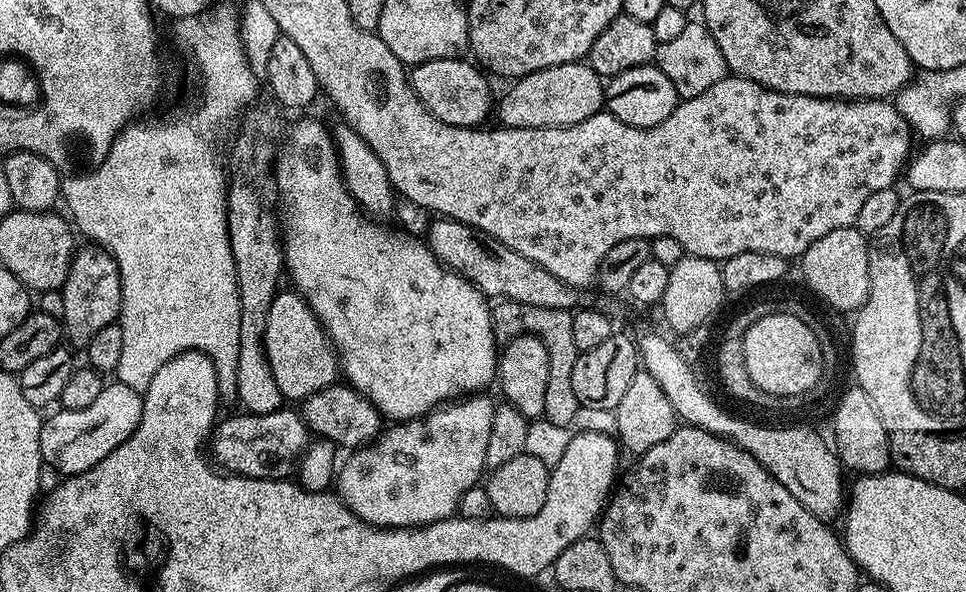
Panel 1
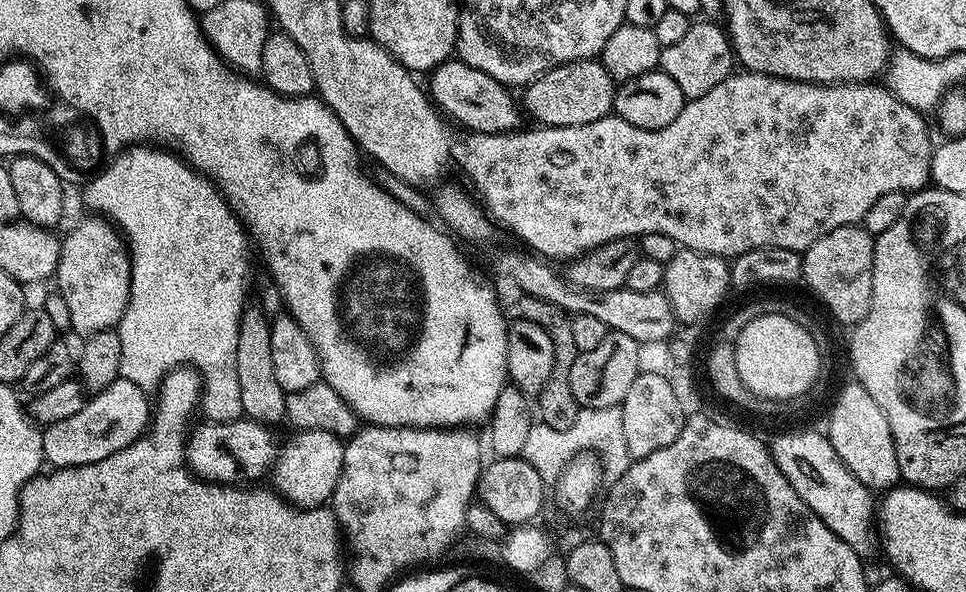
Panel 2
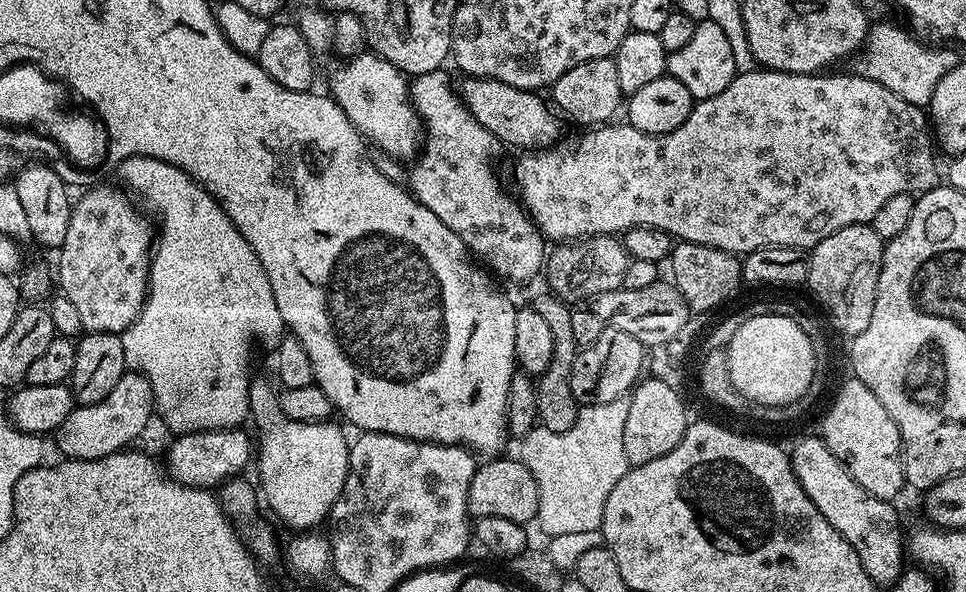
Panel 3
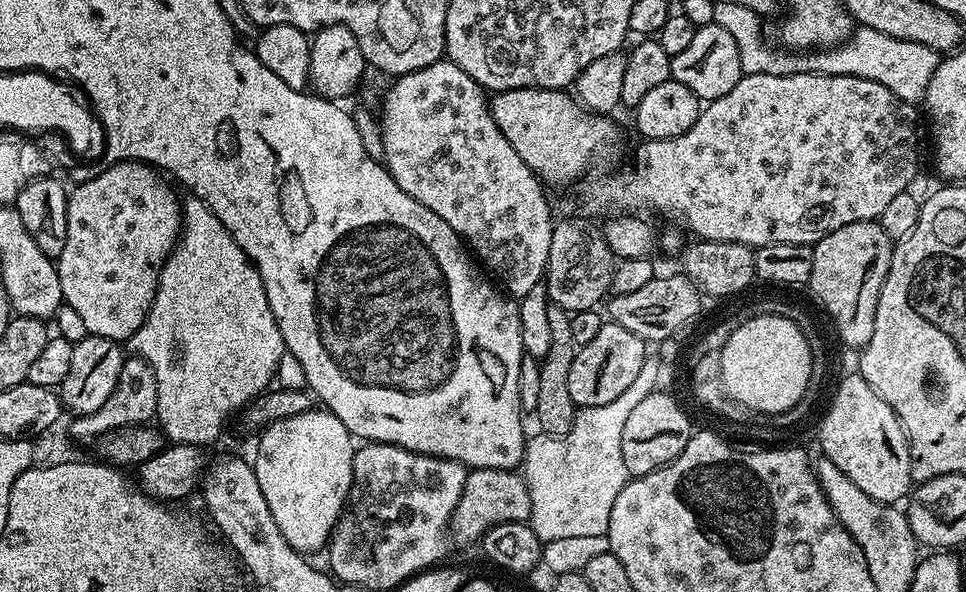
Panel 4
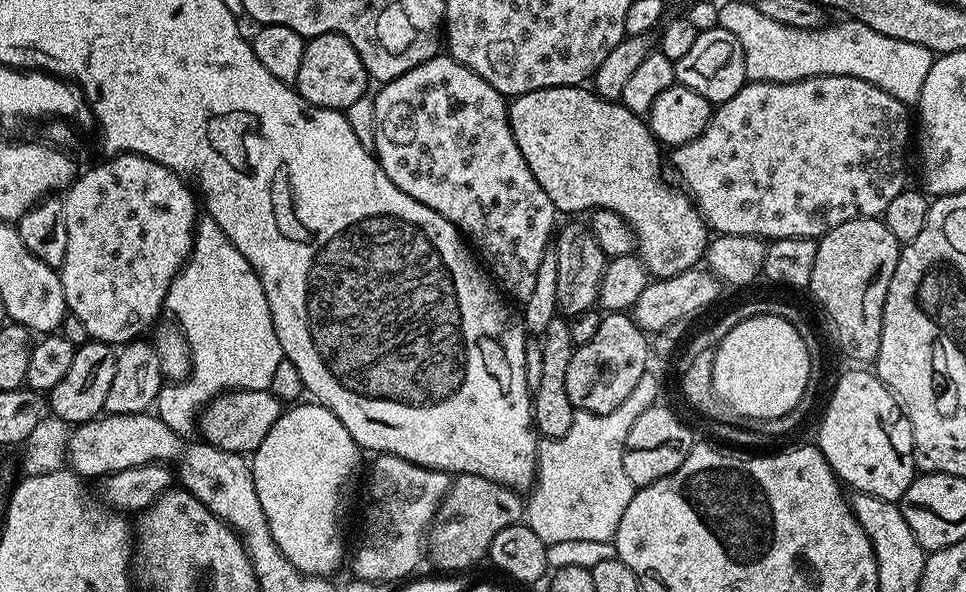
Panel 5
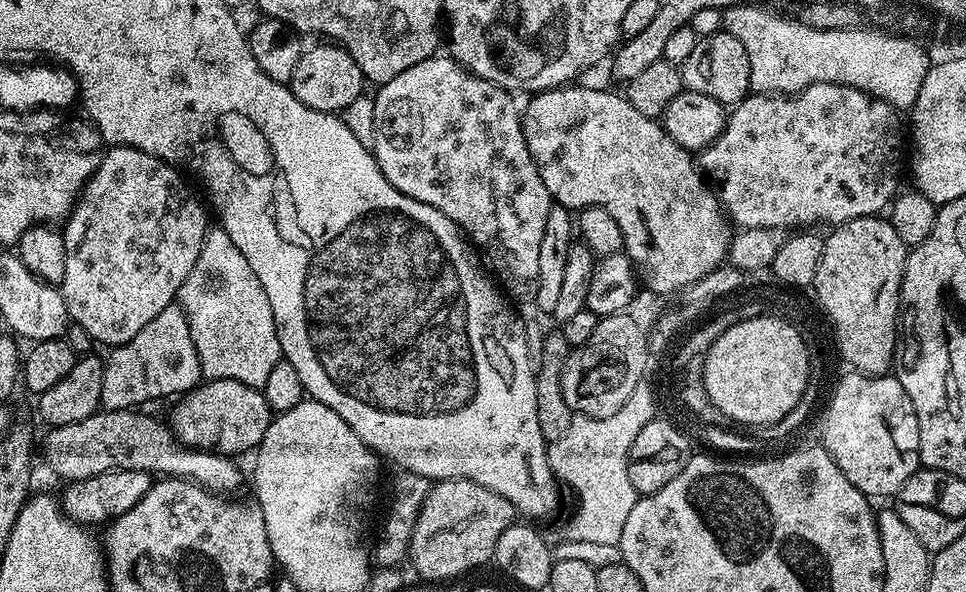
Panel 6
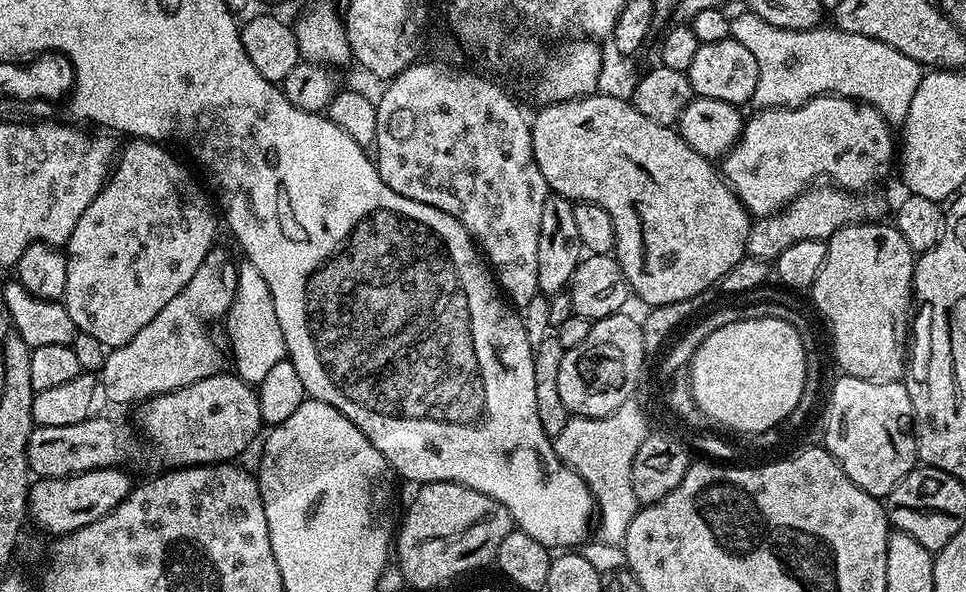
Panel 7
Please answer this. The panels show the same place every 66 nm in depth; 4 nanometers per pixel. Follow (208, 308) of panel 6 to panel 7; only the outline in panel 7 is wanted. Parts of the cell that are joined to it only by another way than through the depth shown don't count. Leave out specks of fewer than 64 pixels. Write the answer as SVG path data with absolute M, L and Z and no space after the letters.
M244 262L239 265L236 278L236 296L228 308L227 316L223 317L224 332L228 335L228 348L232 351L232 364L235 375L253 386L258 386L267 372L286 358L286 342L282 338L282 326L278 322L278 314L274 314L274 298L270 298L270 286L266 286L266 278L254 266Z

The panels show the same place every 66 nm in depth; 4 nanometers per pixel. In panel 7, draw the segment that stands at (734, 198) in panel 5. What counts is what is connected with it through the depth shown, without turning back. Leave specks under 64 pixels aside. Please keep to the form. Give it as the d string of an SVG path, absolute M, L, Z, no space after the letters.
M829 94L827 96L816 96L813 100L807 100L804 104L799 104L796 108L761 108L753 111L753 116L750 115L745 119L744 129L740 132L738 142L730 151L722 157L722 175L727 180L728 185L732 187L732 192L741 202L744 203L744 208L753 217L759 218L762 216L772 216L775 212L785 208L795 196L799 196L805 188L809 187L819 176L829 176L831 183L835 187L842 188L846 192L853 194L864 194L875 186L879 180L884 180L888 176L888 171L893 171L894 168L894 152L892 156L892 132L893 129L886 122L886 118L882 118L882 114L878 110L874 110L870 105L863 104L860 100L851 100L845 96L837 96Z

